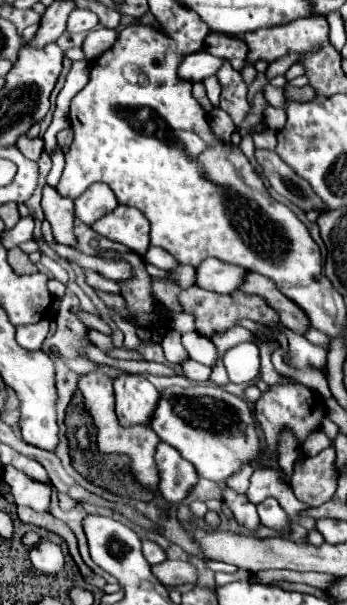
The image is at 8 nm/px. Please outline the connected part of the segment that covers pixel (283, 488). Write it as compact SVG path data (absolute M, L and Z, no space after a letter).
M258 464L254 468L254 474L250 478L250 488L248 488L248 498L254 500L254 504L260 504L266 498L276 498L280 506L290 514L290 518L296 516L300 510L308 508L306 504L300 504L292 492L292 488L282 480L282 472L272 466L262 466Z

